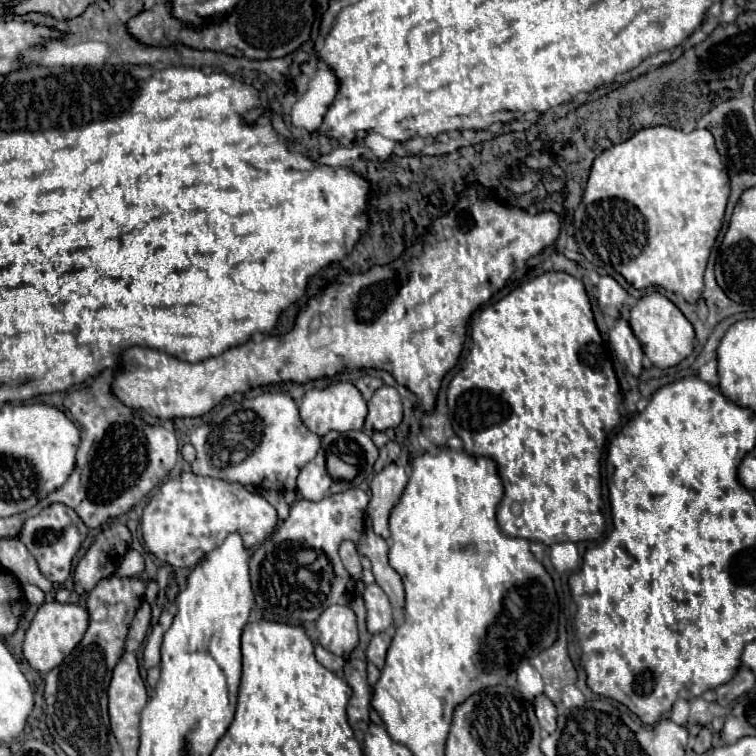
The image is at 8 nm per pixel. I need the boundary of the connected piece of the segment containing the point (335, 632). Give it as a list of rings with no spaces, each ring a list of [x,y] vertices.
[[[333,605],[333,607],[327,607],[321,617],[317,619],[317,629],[321,631],[319,635],[319,645],[325,647],[327,651],[331,651],[333,655],[339,655],[339,657],[349,657],[349,653],[357,647],[359,643],[359,631],[357,631],[357,617],[355,613],[351,611],[351,607],[345,607],[345,605]]]

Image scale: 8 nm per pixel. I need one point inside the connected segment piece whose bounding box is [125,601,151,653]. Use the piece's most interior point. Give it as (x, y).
(140, 626)

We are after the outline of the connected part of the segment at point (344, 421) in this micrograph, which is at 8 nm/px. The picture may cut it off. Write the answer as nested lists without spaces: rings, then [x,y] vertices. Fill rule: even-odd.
[[[337,381],[331,383],[331,387],[325,389],[311,389],[305,393],[301,405],[301,419],[303,423],[317,435],[325,435],[327,431],[349,431],[349,429],[363,429],[363,421],[367,415],[367,401],[363,399],[361,391],[349,383],[349,381]]]

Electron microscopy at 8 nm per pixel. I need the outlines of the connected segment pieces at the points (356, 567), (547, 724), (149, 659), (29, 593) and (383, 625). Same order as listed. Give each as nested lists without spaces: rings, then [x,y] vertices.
[[[345,541],[345,543],[341,543],[339,555],[341,555],[343,565],[349,571],[351,579],[359,581],[361,579],[361,563],[359,563],[359,551],[357,551],[357,547],[351,541]]]
[[[539,695],[535,699],[535,713],[539,719],[539,725],[547,731],[553,733],[555,731],[555,719],[557,719],[557,709],[553,705],[553,701],[547,695]]]
[[[155,625],[153,627],[153,633],[147,637],[147,643],[145,643],[145,655],[143,655],[143,661],[145,661],[145,667],[151,669],[151,667],[157,667],[159,665],[159,649],[161,649],[161,639],[163,639],[163,625]]]
[[[23,585],[21,589],[25,591],[25,599],[29,599],[31,605],[43,605],[45,603],[45,593],[39,587],[35,587],[35,585]]]
[[[369,585],[363,591],[363,599],[367,605],[367,631],[371,635],[385,631],[393,623],[391,603],[385,591],[377,585]]]

